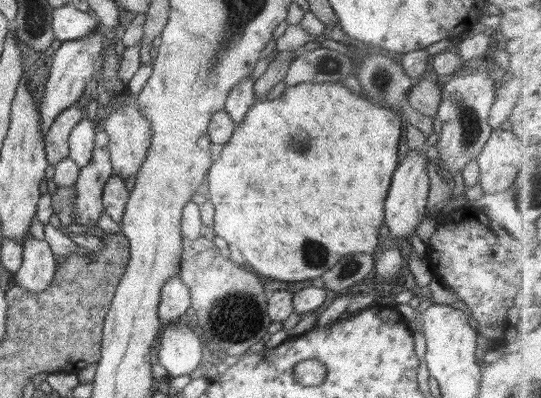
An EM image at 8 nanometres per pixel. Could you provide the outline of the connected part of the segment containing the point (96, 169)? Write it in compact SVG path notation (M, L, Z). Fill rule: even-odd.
M98 128L94 140L92 158L85 167L80 167L78 181L74 184L76 201L74 204L75 222L96 227L102 205L102 189L113 176L109 153L108 136Z

